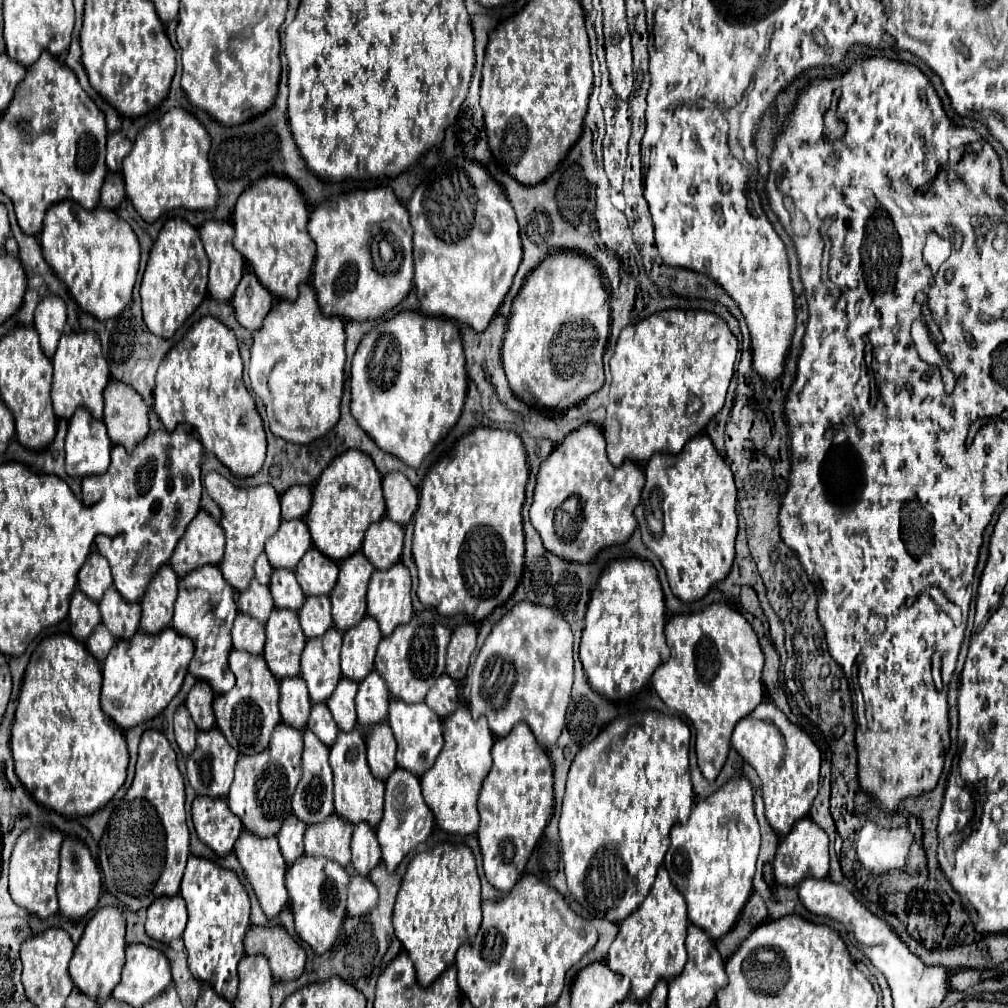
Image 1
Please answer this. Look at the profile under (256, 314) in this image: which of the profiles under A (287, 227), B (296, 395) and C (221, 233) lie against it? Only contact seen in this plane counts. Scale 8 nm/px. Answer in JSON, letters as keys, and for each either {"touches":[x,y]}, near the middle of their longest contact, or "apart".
{"A":{"touches":[260,282]},"B":{"touches":[264,317]},"C":{"touches":[237,284]}}

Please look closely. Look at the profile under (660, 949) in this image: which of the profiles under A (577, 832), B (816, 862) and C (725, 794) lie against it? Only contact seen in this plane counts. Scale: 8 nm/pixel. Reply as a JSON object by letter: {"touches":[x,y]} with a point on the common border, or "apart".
{"A":{"touches":[644,897]},"B":"apart","C":{"touches":[678,890]}}

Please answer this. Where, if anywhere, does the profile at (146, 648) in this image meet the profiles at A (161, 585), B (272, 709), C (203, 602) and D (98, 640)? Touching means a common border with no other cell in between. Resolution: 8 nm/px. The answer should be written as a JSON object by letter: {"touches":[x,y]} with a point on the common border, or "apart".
{"A":{"touches":[155,632]},"B":"apart","C":{"touches":[188,638]},"D":{"touches":[109,652]}}

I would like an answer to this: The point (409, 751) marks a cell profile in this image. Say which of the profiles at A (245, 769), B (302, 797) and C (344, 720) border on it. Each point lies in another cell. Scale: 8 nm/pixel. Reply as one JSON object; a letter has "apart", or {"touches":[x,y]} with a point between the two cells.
{"A":"apart","B":"apart","C":"apart"}

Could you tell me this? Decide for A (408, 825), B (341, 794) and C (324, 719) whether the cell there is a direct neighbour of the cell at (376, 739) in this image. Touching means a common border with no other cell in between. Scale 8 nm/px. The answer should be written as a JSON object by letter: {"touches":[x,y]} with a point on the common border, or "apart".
{"A":{"touches":[391,772]},"B":{"touches":[367,760]},"C":"apart"}

